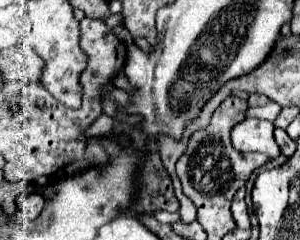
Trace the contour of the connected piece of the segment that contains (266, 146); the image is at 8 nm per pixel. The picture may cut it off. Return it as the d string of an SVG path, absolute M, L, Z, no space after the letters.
M245 119L231 129L231 145L241 153L265 153L279 157L281 151L273 137L273 125L265 119Z

